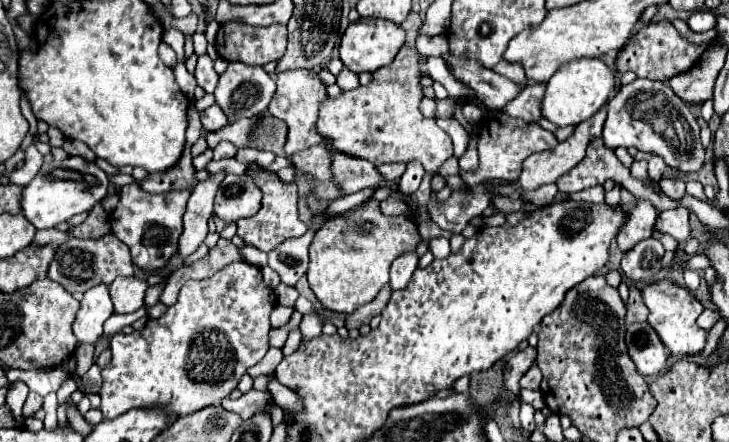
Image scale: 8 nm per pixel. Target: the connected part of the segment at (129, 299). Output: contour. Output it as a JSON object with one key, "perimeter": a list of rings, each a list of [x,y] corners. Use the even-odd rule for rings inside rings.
{"perimeter":[[[117,277],[109,291],[113,297],[115,313],[133,313],[139,307],[143,307],[143,295],[145,295],[147,283],[139,277]]]}

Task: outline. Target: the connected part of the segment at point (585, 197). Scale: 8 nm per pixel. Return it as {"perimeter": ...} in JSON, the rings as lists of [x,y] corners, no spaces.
{"perimeter":[[[599,185],[599,187],[593,187],[593,189],[587,189],[587,191],[581,191],[581,193],[573,193],[569,195],[571,199],[575,201],[589,201],[589,203],[603,203],[605,201],[605,189]]]}

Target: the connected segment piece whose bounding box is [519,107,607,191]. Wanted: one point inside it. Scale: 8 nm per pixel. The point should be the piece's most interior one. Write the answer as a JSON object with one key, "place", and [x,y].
{"place":[545,167]}

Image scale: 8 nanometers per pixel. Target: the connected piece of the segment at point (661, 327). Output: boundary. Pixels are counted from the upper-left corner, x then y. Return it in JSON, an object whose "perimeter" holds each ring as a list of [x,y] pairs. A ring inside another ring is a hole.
{"perimeter":[[[661,279],[655,281],[653,285],[649,285],[647,289],[643,289],[643,301],[649,307],[649,325],[657,331],[659,339],[663,341],[663,345],[669,349],[671,355],[677,357],[689,357],[689,355],[697,355],[705,349],[709,331],[701,329],[697,325],[697,317],[703,313],[703,305],[693,297],[691,291],[679,287],[675,281],[671,279]]]}

